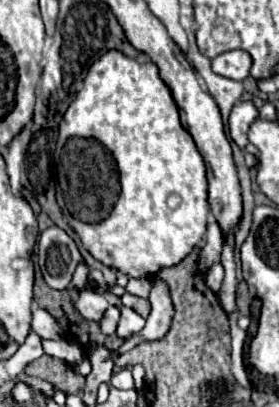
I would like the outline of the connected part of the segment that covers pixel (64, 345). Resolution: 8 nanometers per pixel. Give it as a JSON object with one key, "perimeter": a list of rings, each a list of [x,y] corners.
{"perimeter":[[[65,339],[45,340],[41,341],[43,345],[43,351],[51,357],[59,357],[63,361],[67,361],[69,365],[79,365],[81,361],[87,359],[87,351],[77,345],[77,343],[71,343],[71,341],[65,341]]]}

